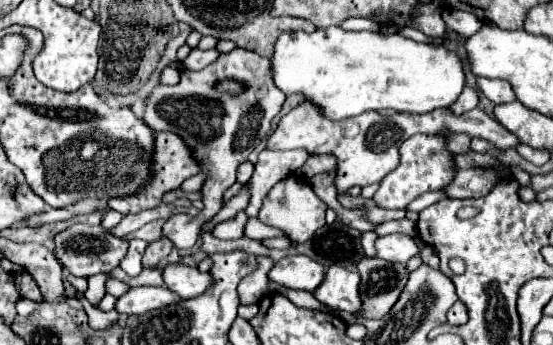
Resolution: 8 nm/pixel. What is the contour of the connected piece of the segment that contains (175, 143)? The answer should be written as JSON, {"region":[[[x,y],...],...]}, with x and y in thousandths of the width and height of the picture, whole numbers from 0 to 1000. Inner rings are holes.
{"region":[[[282,383],[278,388],[278,452],[275,452],[275,487],[271,487],[271,516],[268,528],[242,562],[242,568],[217,568],[217,574],[206,574],[206,580],[195,580],[195,603],[199,609],[210,609],[210,614],[221,614],[221,620],[246,620],[246,614],[257,614],[264,603],[278,603],[289,591],[293,568],[307,551],[318,551],[325,545],[325,533],[358,504],[362,499],[362,481],[347,464],[347,446],[344,435],[336,429],[336,417],[311,383]]]}

